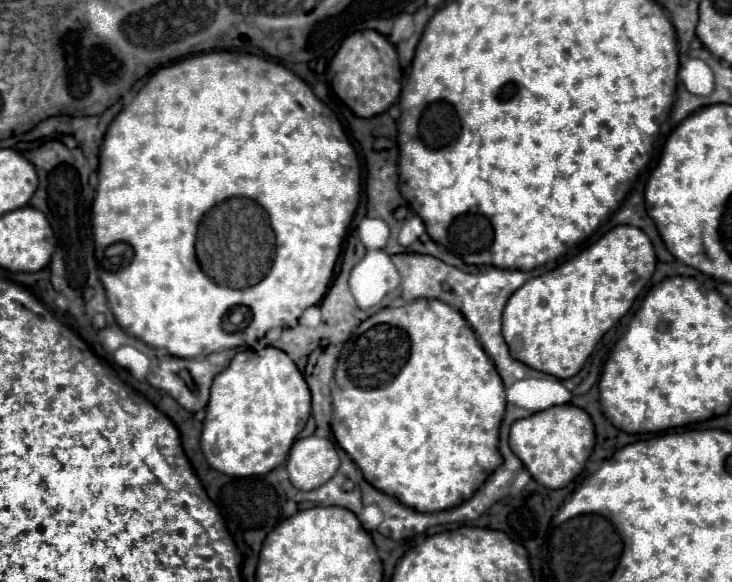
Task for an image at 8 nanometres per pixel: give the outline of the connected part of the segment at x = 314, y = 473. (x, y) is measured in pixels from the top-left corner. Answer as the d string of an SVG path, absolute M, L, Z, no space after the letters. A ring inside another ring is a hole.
M317 435L297 439L291 447L287 471L289 481L301 489L311 491L327 483L339 469L339 455L329 439Z

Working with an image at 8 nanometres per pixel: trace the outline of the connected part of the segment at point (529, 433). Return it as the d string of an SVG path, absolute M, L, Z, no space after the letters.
M568 403L515 421L509 445L537 483L549 489L561 489L581 473L585 461L589 459L595 445L595 429L587 411Z

